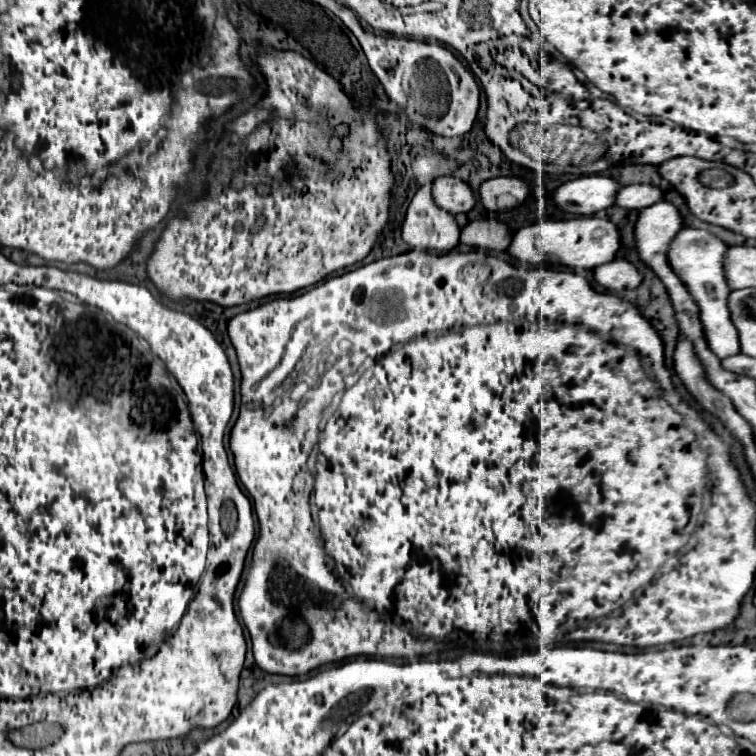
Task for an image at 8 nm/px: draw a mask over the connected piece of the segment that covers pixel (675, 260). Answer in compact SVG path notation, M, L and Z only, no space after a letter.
M685 228L679 232L679 236L671 244L669 252L669 262L675 270L675 274L689 286L695 302L701 308L701 322L705 326L705 336L709 346L719 358L735 356L741 352L739 344L739 334L737 328L731 322L731 312L729 312L729 294L731 288L725 278L725 254L727 254L727 244L717 238L715 234L707 230L697 230L697 228Z

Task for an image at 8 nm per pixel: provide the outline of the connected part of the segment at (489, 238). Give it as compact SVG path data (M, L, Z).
M473 220L461 230L461 242L485 250L507 250L511 244L511 232L505 222L499 220Z

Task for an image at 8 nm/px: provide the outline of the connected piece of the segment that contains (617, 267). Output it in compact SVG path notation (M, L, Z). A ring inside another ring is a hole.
M625 258L607 262L607 264L599 266L599 268L595 268L593 272L595 272L595 282L599 286L603 286L605 290L609 290L609 292L633 290L643 280L641 270L633 262L629 262Z

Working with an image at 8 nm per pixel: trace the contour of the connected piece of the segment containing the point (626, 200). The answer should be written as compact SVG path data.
M631 184L619 190L617 194L617 206L623 208L631 208L631 210L639 210L639 208L647 208L655 202L663 200L663 190L659 186L653 184Z

